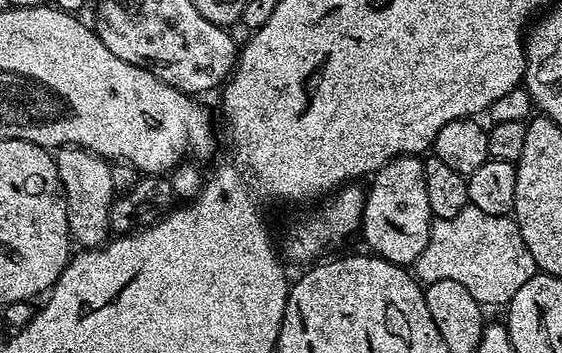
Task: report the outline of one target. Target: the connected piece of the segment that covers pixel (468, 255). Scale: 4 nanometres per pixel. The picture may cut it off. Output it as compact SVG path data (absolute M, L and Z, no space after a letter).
M468 205L452 219L435 219L431 225L429 241L425 251L417 257L413 264L413 271L424 284L433 281L458 281L473 293L473 297L484 305L500 303L506 305L513 297L517 297L521 285L537 274L533 261L533 253L529 253L529 245L525 245L525 237L521 237L521 229L515 224L511 215L494 215L481 213L481 209Z

